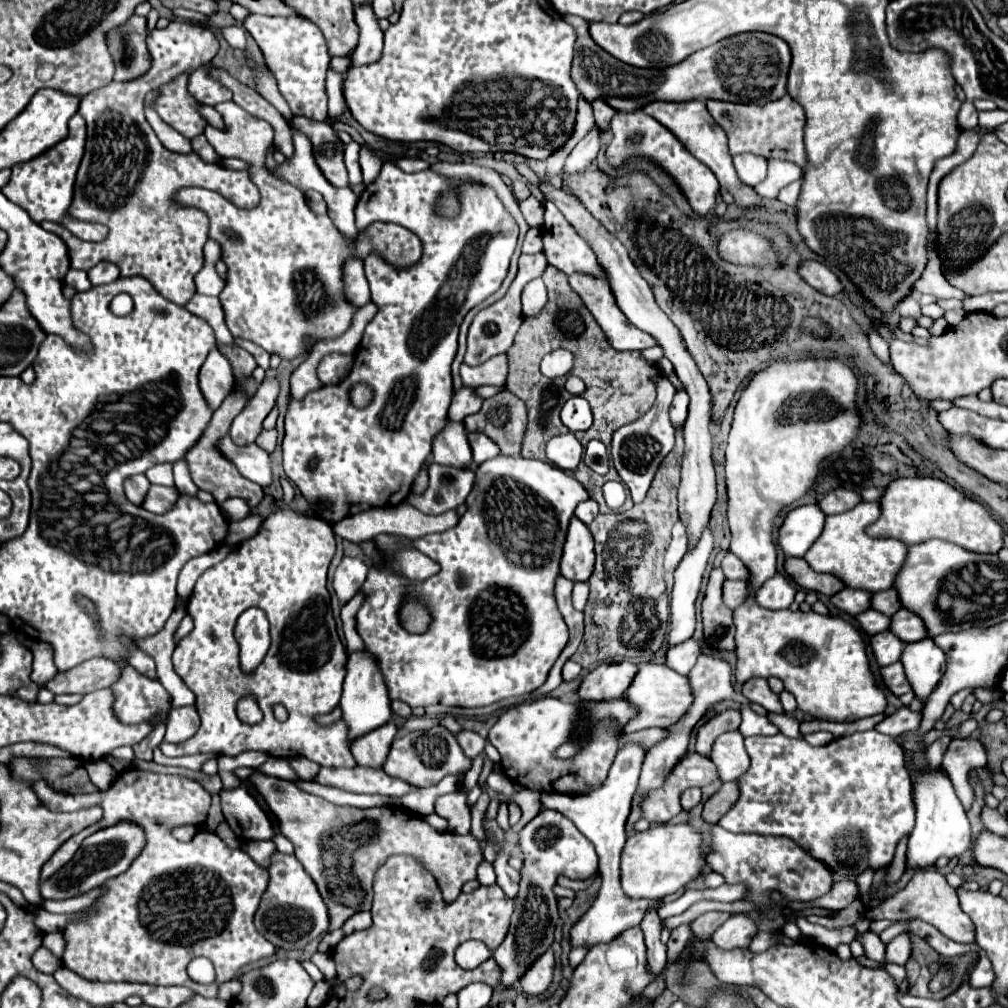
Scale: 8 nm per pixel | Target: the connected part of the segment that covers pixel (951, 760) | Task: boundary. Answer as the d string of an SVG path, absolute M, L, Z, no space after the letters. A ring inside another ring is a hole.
M971 738L964 740L952 740L942 757L944 771L952 777L954 789L964 805L964 809L970 809L972 805L972 789L968 787L968 771L974 767L986 765L986 753L979 741Z

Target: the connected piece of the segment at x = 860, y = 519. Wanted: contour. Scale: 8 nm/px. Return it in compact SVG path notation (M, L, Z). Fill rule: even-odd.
M862 503L862 505L856 505L854 509L850 509L850 511L842 513L842 515L830 515L826 519L826 529L824 529L822 537L804 555L806 561L810 561L810 567L814 571L818 571L818 573L838 575L846 583L846 587L870 589L872 593L890 589L894 585L904 561L906 561L908 545L904 541L900 541L900 539L872 539L870 535L866 535L866 527L872 525L878 517L880 517L880 503Z

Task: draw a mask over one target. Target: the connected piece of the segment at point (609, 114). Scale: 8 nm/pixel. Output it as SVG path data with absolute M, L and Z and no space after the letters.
M594 99L594 103L592 103L592 107L594 107L594 117L596 117L596 123L598 123L598 127L602 129L602 143L606 145L608 143L608 133L606 133L606 129L608 129L608 125L610 125L610 119L618 113L614 107L610 107L606 101L602 101L602 99Z

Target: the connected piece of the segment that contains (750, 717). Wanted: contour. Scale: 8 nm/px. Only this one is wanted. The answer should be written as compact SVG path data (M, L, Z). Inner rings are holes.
M740 707L742 711L742 723L740 723L740 733L744 737L748 735L776 735L778 727L768 721L768 717L754 713L750 707Z

